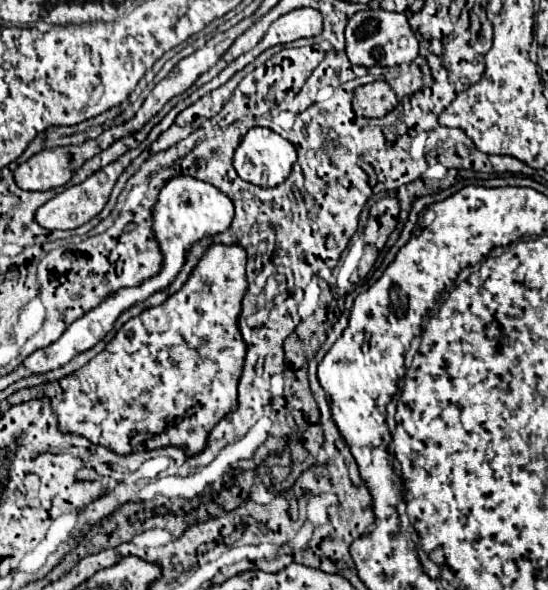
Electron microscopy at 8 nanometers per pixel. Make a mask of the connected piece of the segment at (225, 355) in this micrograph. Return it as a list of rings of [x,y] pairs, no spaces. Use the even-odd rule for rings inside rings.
[[[239,243],[209,245],[197,267],[191,271],[189,279],[175,295],[169,295],[167,301],[157,307],[149,307],[141,315],[131,317],[107,343],[107,347],[87,365],[59,381],[15,391],[5,401],[7,407],[45,395],[51,397],[61,431],[83,435],[91,443],[105,445],[115,453],[125,455],[139,449],[157,449],[167,445],[181,445],[185,447],[187,455],[199,453],[205,447],[213,425],[223,415],[237,409],[237,383],[247,351],[237,327],[241,299],[247,289],[245,263],[247,253]],[[135,433],[145,433],[151,437],[147,437],[143,445],[133,447],[131,435]]]

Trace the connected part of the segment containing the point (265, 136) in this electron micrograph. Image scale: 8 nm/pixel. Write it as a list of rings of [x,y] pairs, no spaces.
[[[251,127],[243,135],[243,139],[237,145],[235,155],[233,155],[233,167],[235,167],[237,175],[243,181],[249,181],[249,183],[265,187],[265,189],[283,183],[289,177],[291,167],[293,167],[295,161],[297,161],[297,149],[295,149],[295,145],[291,141],[283,139],[273,129],[267,129],[267,127]]]

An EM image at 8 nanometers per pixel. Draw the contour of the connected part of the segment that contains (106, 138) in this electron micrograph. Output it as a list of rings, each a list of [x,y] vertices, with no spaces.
[[[117,125],[117,127],[111,127],[111,129],[103,131],[97,139],[85,141],[83,145],[69,145],[67,149],[65,149],[65,147],[59,147],[59,149],[55,149],[55,151],[43,149],[43,151],[39,151],[39,153],[35,153],[31,159],[23,161],[23,163],[15,169],[15,173],[13,173],[13,175],[15,175],[15,183],[17,183],[21,189],[25,189],[25,191],[49,191],[49,189],[63,187],[63,185],[71,179],[71,175],[73,175],[89,157],[93,157],[93,155],[97,155],[99,151],[107,149],[111,143],[115,143],[117,139],[121,139],[121,137],[125,137],[125,135],[129,135],[127,129],[125,129],[123,125]]]

